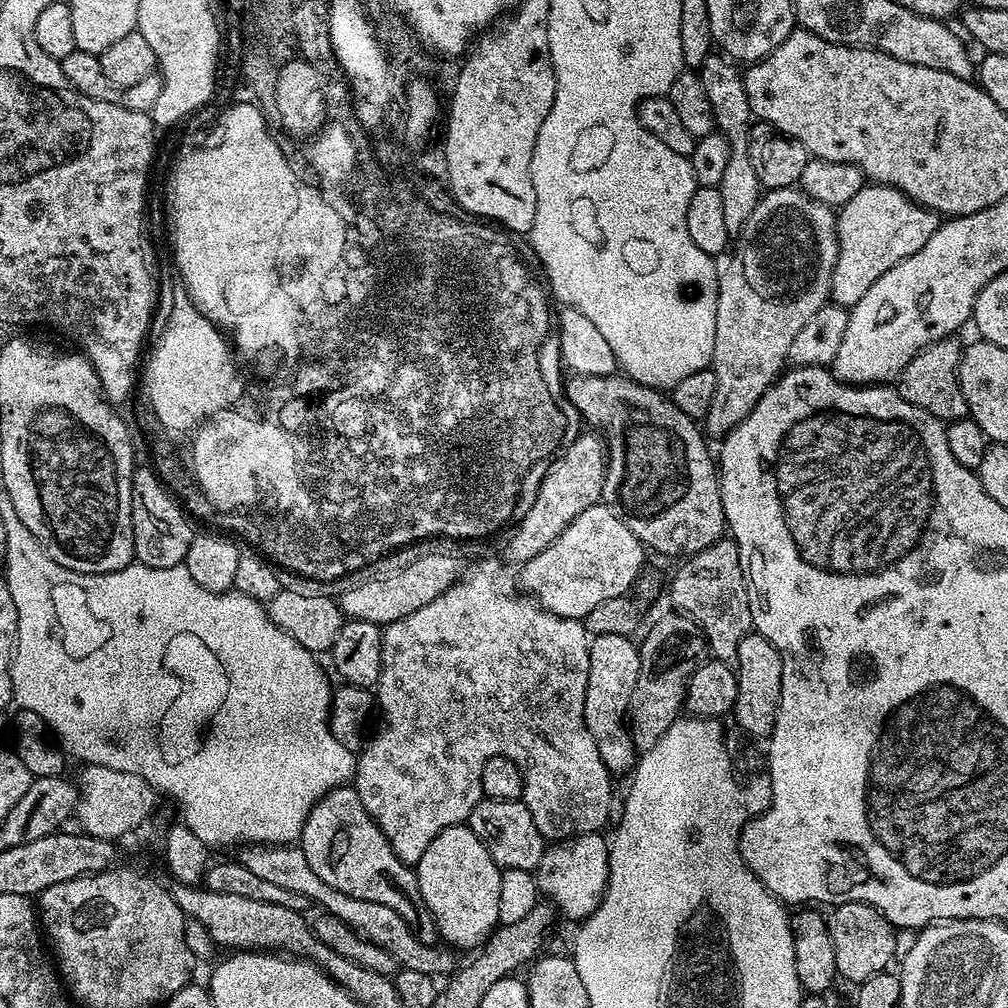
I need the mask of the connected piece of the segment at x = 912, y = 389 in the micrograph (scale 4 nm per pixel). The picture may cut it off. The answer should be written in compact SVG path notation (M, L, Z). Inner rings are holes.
M956 338L939 340L929 348L923 348L898 377L900 397L918 406L918 410L926 410L926 414L934 414L934 418L939 420L951 422L965 419L968 416L968 407L960 389L961 351L962 344Z

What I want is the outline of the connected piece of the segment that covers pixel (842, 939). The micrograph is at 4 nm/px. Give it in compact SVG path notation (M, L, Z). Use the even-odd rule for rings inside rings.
M851 900L849 904L837 904L827 917L830 942L834 942L834 962L841 977L860 985L866 978L885 971L891 960L897 959L897 929L891 922L863 900ZM832 912L832 916L831 916Z

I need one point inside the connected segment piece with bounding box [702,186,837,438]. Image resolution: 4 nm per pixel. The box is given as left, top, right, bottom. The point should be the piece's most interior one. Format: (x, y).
(781, 272)

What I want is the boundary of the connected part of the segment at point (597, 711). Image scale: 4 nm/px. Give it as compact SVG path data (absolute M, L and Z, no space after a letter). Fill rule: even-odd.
M618 633L602 634L591 637L588 653L590 654L590 674L584 703L584 721L602 762L613 777L619 778L623 772L631 773L635 769L638 753L632 734L628 731L626 717L628 704L634 694L634 682L638 682L640 673L640 650L628 636Z

